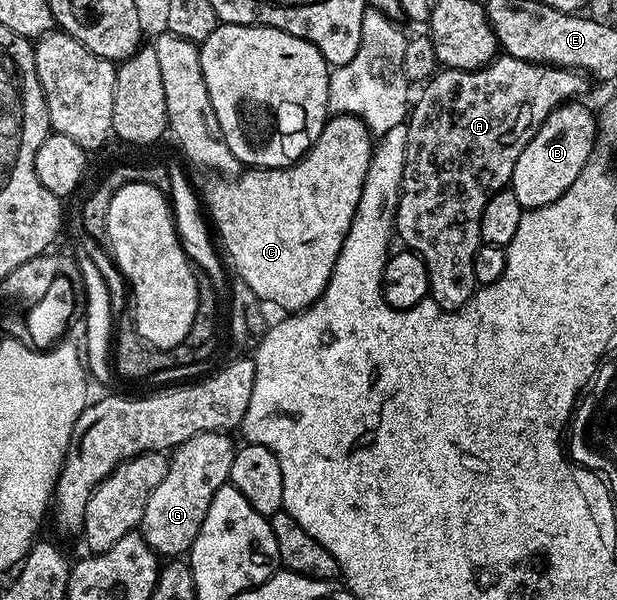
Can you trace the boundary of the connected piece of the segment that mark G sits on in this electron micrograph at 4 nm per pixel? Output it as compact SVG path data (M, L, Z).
M225 431L201 432L169 453L168 474L164 474L160 486L148 494L140 525L143 538L159 557L178 558L189 553L196 534L202 532L204 514L208 514L212 498L230 478L236 444L226 436L229 435Z

